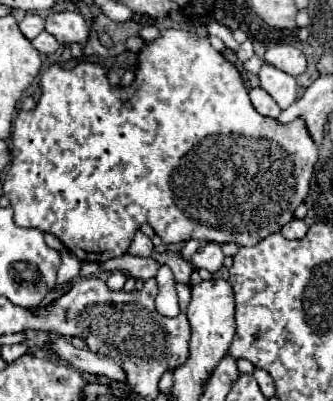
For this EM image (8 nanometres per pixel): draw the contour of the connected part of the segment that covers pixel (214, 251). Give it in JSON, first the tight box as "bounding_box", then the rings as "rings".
{"bounding_box":[191,243,225,273],"rings":[[[207,243],[197,249],[191,263],[195,269],[207,269],[207,271],[215,273],[223,267],[223,259],[225,259],[225,255],[223,255],[221,247],[217,243]]]}

